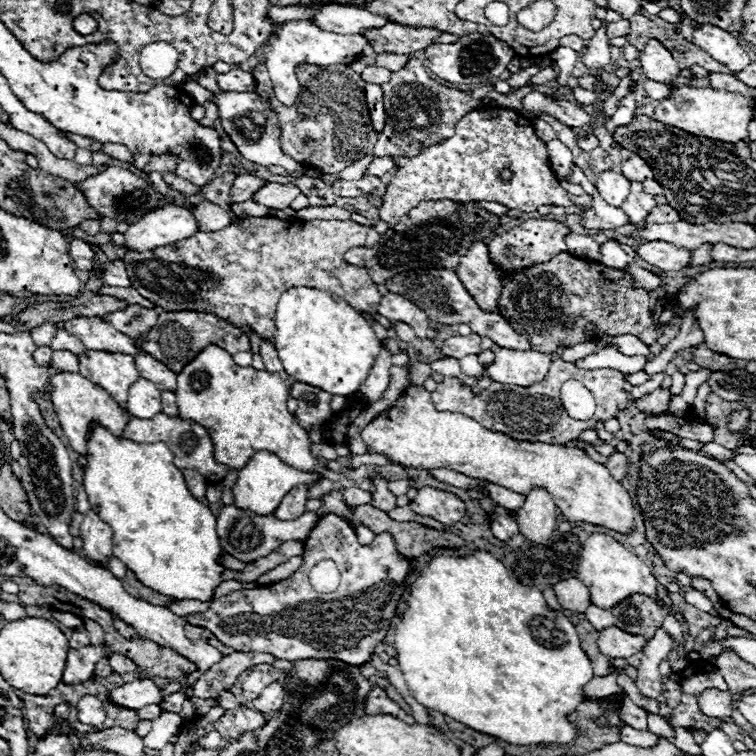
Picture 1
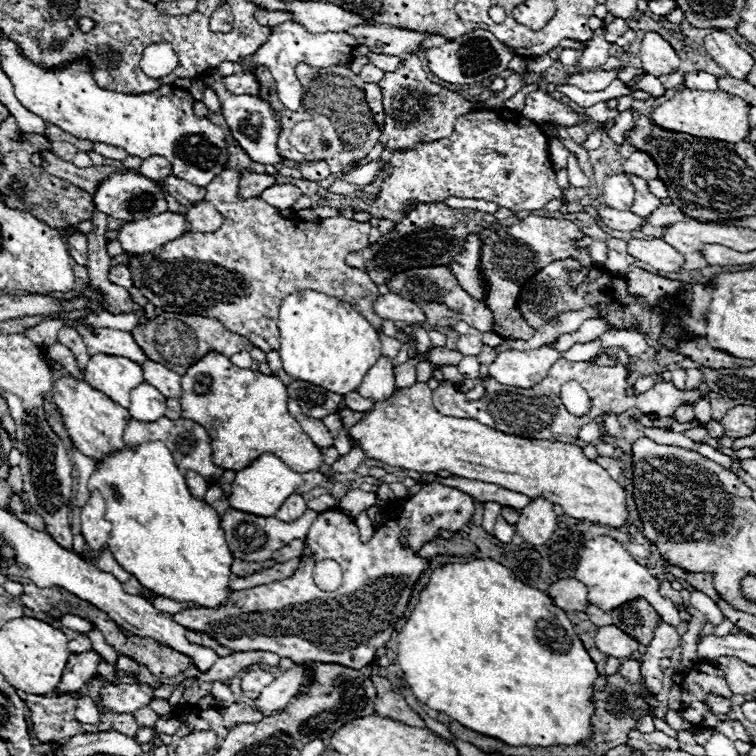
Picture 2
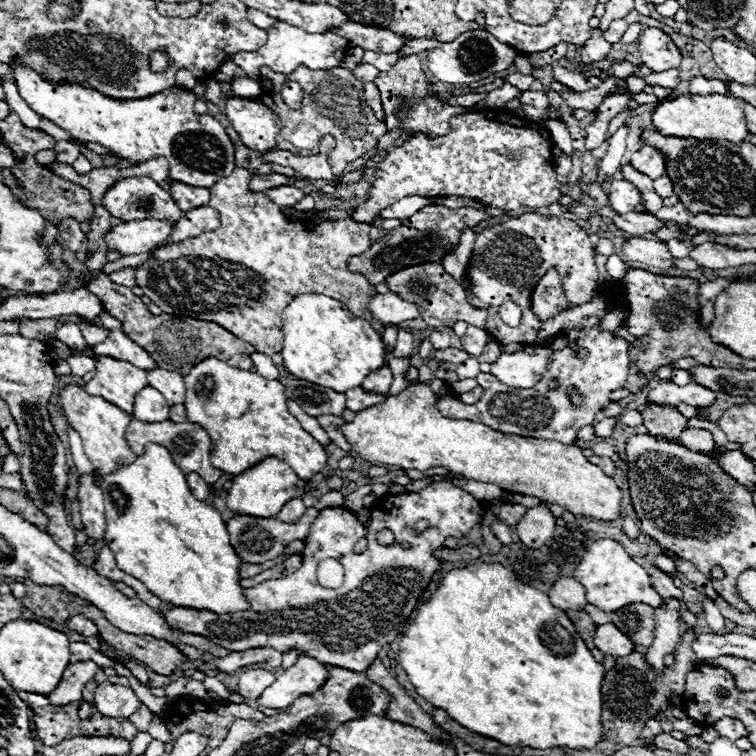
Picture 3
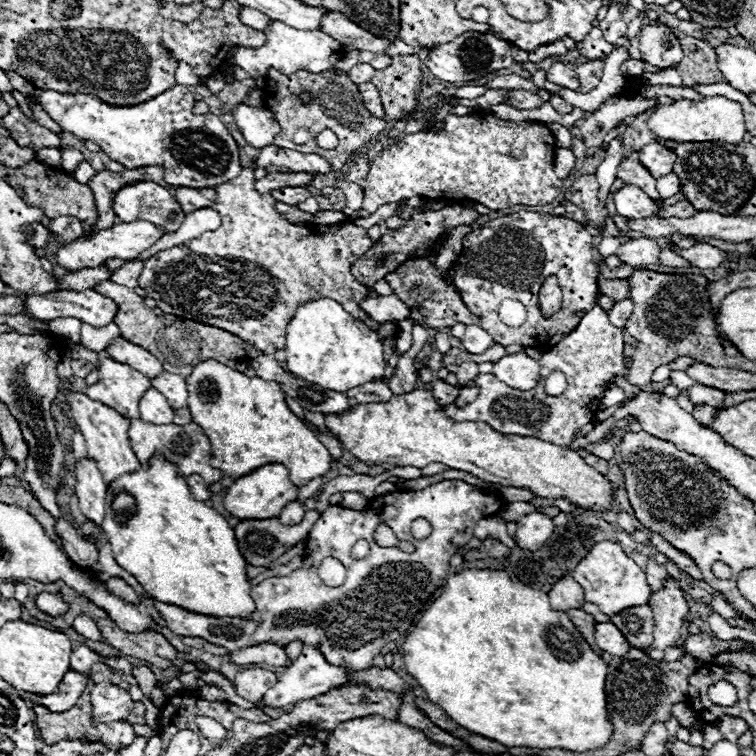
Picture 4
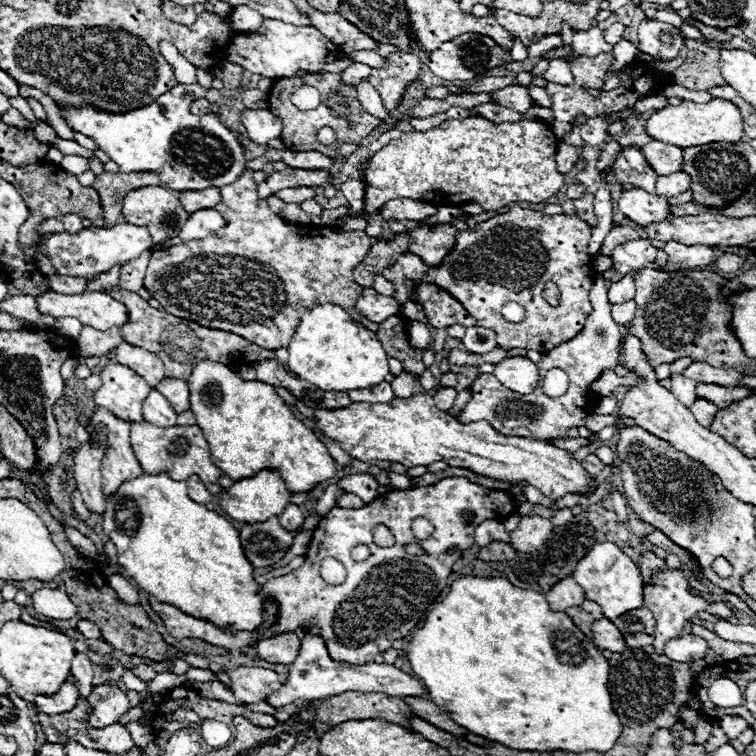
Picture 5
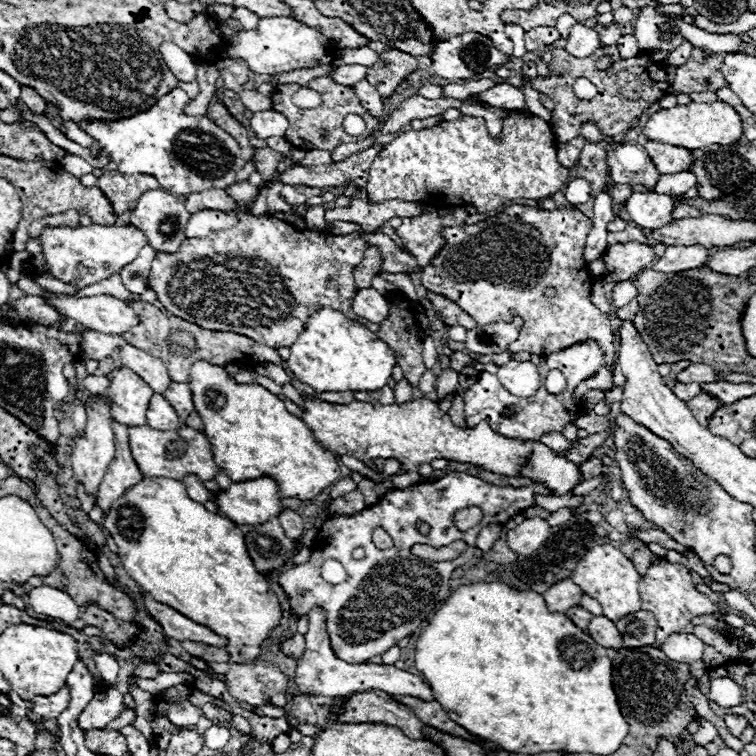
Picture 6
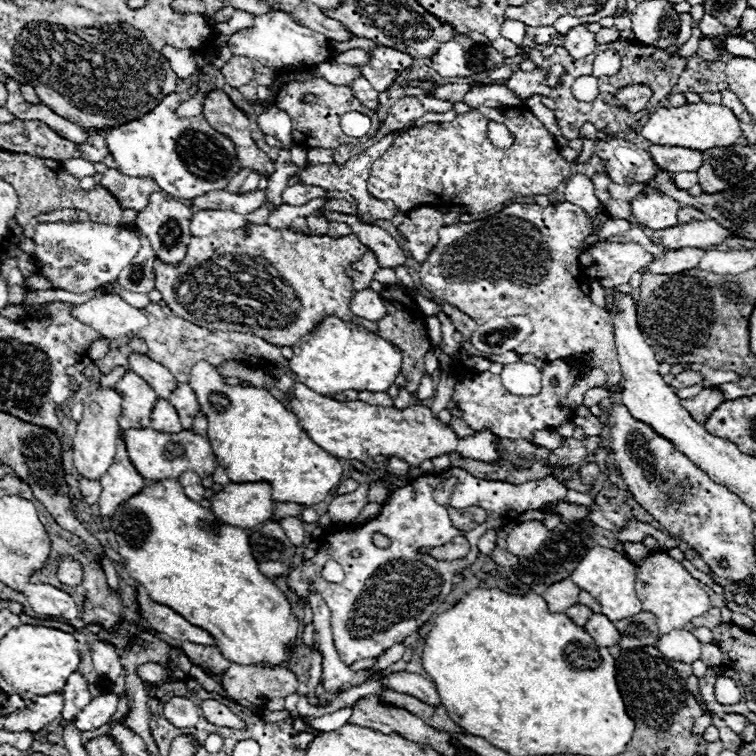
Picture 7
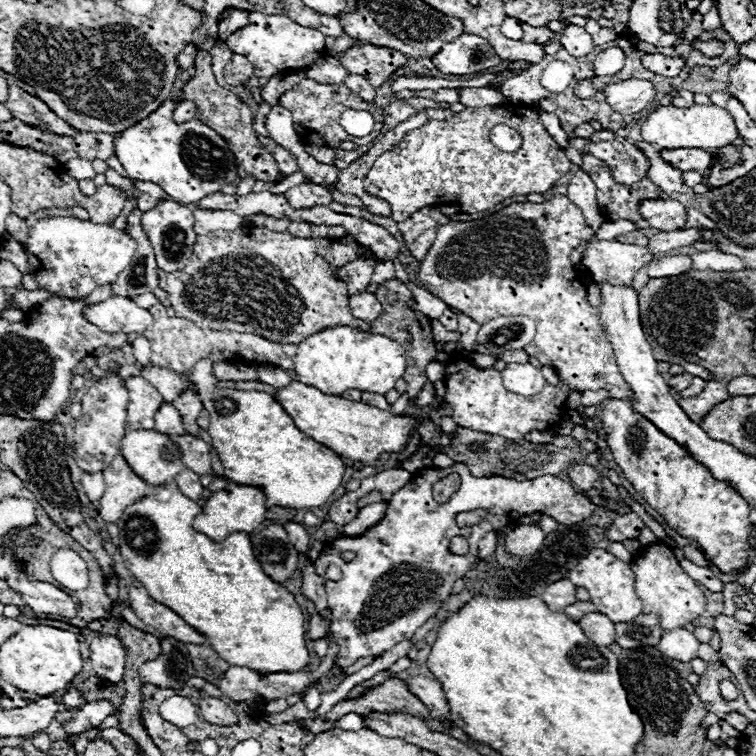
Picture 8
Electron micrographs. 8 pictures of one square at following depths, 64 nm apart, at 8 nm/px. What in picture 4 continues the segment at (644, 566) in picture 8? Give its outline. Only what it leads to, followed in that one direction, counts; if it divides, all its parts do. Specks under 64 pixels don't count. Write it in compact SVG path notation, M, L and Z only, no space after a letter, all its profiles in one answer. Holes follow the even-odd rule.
M672 578L668 580L664 590L652 594L650 608L656 616L656 632L648 656L652 656L654 660L664 660L664 650L682 642L682 626L686 626L686 616L690 608L684 600L680 584ZM716 598L716 606L714 606L714 610L716 610L718 614L722 614L726 620L728 620L728 618L738 618L738 612L736 612L726 600L722 600L722 598Z

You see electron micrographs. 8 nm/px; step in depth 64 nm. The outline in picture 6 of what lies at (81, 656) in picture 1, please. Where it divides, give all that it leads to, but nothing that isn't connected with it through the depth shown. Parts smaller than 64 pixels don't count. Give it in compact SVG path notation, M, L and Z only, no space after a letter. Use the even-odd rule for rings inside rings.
M64 686L60 692L52 696L36 696L36 704L32 704L32 712L42 718L58 718L70 702L70 688Z

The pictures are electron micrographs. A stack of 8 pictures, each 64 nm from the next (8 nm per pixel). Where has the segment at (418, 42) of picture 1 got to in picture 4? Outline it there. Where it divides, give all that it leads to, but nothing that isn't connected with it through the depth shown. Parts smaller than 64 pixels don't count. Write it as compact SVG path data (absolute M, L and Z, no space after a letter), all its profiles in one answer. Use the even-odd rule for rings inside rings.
M332 12L322 18L322 32L328 32L336 40L340 40L340 44L344 44L346 50L370 50L382 54L392 44L390 40L378 38L372 32L350 22L340 12Z

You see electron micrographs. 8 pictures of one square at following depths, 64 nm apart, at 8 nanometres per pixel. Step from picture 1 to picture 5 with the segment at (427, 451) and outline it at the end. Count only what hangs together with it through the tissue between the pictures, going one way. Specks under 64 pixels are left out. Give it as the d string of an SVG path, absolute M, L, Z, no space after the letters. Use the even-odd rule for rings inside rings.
M430 394L394 398L388 404L358 402L340 410L316 410L316 418L316 426L322 434L336 440L340 448L362 462L388 460L404 464L406 468L414 468L442 460L448 466L468 468L494 480L512 484L526 482L548 498L562 498L566 494L590 496L598 488L594 478L590 478L572 452L544 440L504 436L486 420L460 424L448 412L438 410Z

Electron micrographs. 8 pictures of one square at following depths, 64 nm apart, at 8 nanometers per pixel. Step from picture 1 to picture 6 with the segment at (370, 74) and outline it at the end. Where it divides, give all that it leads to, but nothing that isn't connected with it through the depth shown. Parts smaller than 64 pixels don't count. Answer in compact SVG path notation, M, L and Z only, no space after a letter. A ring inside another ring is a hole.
M342 64L342 66L338 66L330 76L332 76L338 84L354 86L354 84L358 84L360 80L366 78L366 72L368 72L366 66L360 66L360 64Z

